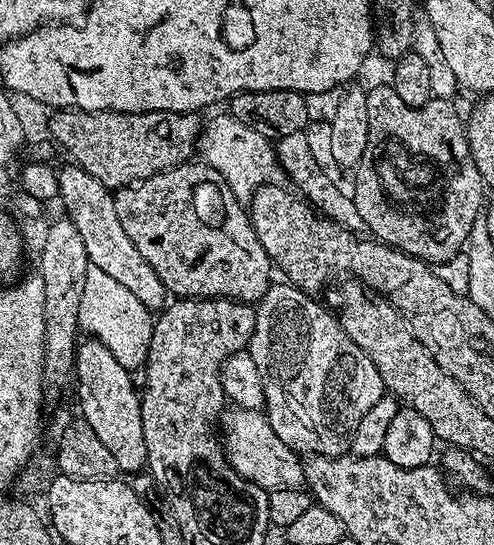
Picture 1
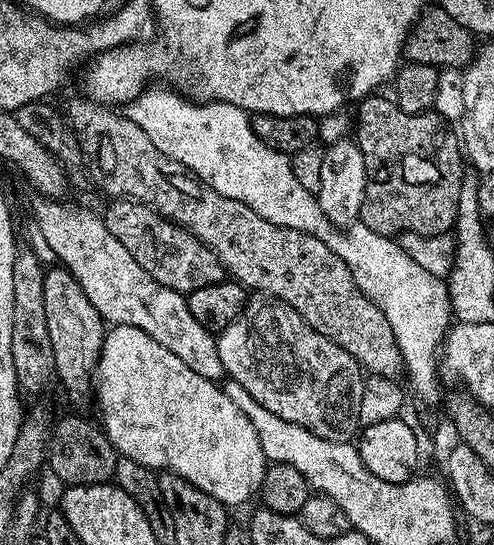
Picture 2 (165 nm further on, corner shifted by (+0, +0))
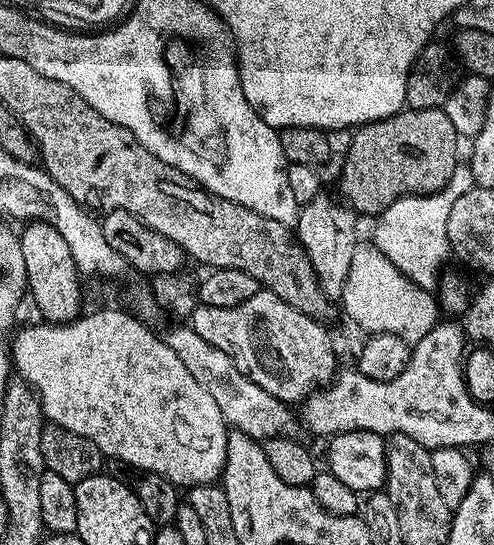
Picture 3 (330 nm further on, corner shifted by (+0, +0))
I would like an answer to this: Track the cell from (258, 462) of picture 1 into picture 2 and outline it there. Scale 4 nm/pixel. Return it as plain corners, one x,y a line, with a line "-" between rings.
117,324
105,335
98,365
98,400
99,396
100,404
104,407
103,431
120,456
142,462
147,468
153,470
159,469
159,464
168,463
167,467
176,475
191,481
193,485
203,489
204,492
211,493
216,500
219,500
225,506
244,504
251,496
253,499
259,493
260,485
263,484
266,475
266,457
259,434
252,425
250,418
224,393
223,387
219,383
207,380
194,373
177,355
172,354
170,350
166,350
166,347
159,345
154,338
144,333
142,329
136,329
132,325

